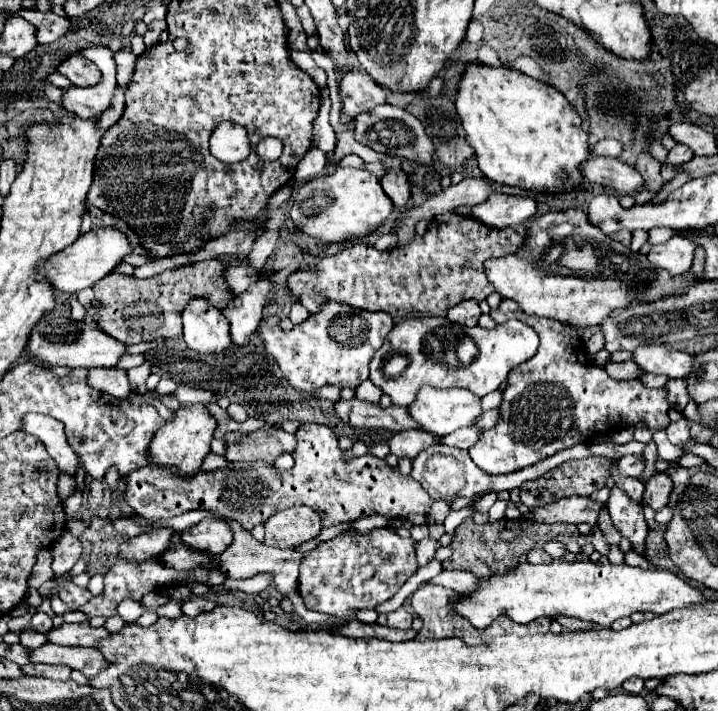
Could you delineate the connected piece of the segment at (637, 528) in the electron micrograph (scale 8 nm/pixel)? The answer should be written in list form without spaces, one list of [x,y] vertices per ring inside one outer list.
[[[612,487],[610,499],[606,501],[606,507],[610,511],[614,527],[624,537],[628,537],[632,541],[634,551],[642,553],[646,547],[646,533],[648,533],[642,505],[638,501],[630,499],[626,495],[626,491],[622,491],[620,487]]]

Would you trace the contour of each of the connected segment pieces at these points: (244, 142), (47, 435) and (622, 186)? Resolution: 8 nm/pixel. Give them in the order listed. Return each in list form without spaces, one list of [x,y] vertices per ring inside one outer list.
[[[234,121],[220,123],[210,137],[210,153],[226,164],[246,159],[250,155],[250,139],[246,129]]]
[[[28,413],[26,419],[22,419],[22,429],[44,443],[50,457],[58,463],[60,471],[76,475],[78,457],[70,447],[64,427],[62,423],[58,423],[58,419],[42,413]]]
[[[592,155],[586,163],[582,163],[580,171],[588,183],[600,183],[600,185],[612,187],[616,191],[634,193],[634,191],[644,189],[642,175],[634,167],[622,163],[616,157]]]

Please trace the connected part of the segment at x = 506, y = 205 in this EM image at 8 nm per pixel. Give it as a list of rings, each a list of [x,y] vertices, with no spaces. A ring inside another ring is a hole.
[[[490,193],[484,203],[472,207],[472,217],[488,227],[508,227],[516,223],[524,223],[536,213],[536,201],[526,195],[504,195],[504,193]]]

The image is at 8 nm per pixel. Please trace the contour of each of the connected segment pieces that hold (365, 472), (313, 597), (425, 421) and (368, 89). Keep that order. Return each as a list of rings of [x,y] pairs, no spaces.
[[[304,423],[296,431],[294,467],[288,471],[274,471],[272,465],[262,461],[236,461],[214,471],[198,471],[198,475],[192,475],[190,479],[174,479],[170,471],[146,465],[128,475],[126,499],[140,517],[150,521],[204,509],[222,519],[242,523],[246,531],[252,531],[258,523],[266,523],[274,511],[298,505],[314,509],[322,519],[322,527],[348,523],[368,515],[390,519],[408,517],[412,513],[428,515],[432,505],[430,495],[426,495],[426,489],[420,483],[414,483],[412,477],[404,477],[384,459],[368,453],[364,457],[354,457],[352,461],[340,461],[338,437],[332,429],[316,423]]]
[[[374,529],[368,535],[342,533],[314,551],[304,553],[300,563],[298,593],[312,611],[328,613],[340,621],[354,619],[356,609],[374,609],[392,599],[396,591],[418,569],[412,539],[402,539],[392,529]]]
[[[422,387],[408,407],[410,417],[428,433],[444,437],[470,425],[480,413],[480,399],[464,389],[438,391]]]
[[[366,71],[347,72],[340,81],[340,95],[343,100],[343,113],[350,118],[370,111],[386,101],[384,89],[378,87]]]

